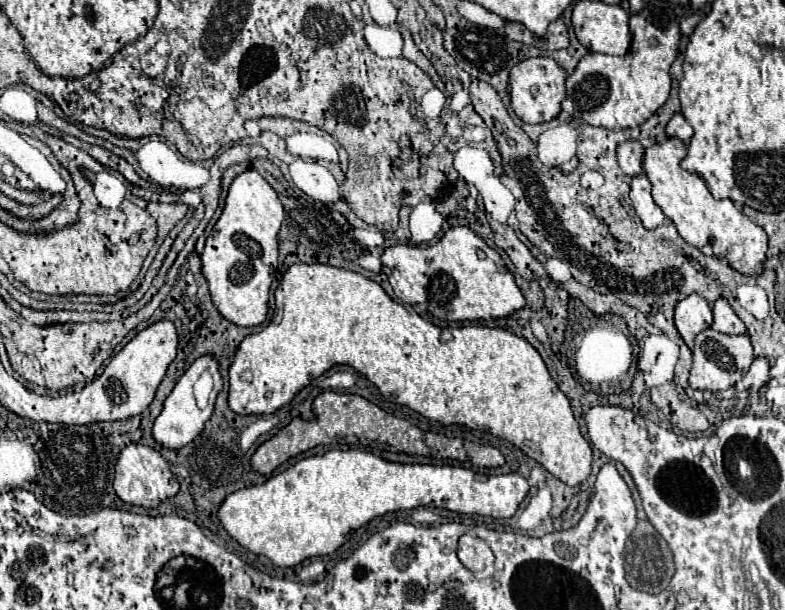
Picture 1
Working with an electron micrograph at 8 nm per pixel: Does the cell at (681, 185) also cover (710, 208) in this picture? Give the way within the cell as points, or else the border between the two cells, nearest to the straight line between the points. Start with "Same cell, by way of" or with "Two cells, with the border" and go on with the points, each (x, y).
Same cell, by way of (690, 187)

